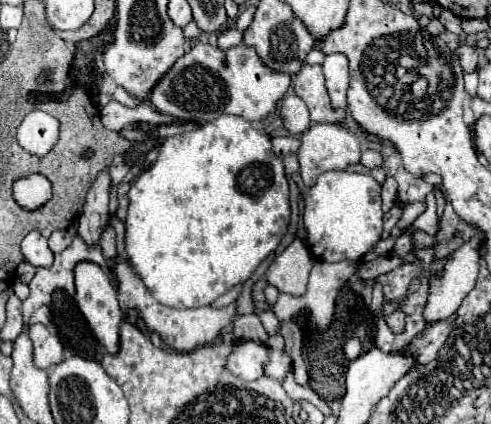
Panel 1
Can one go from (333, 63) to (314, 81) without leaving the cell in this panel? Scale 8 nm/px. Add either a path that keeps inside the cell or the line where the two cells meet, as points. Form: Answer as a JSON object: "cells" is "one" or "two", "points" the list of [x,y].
{"cells":"two","points":[[321,65],[321,67],[323,68],[324,76]]}

